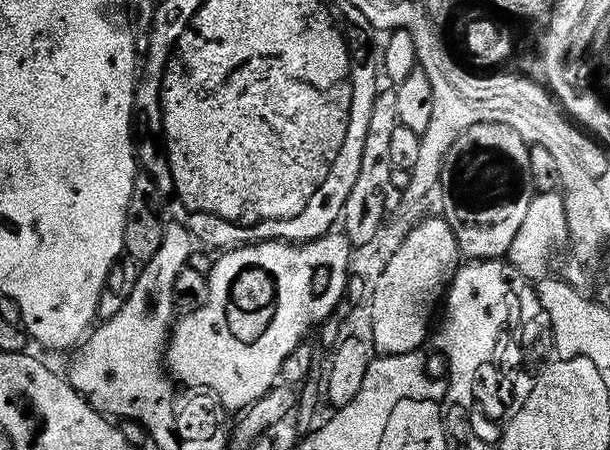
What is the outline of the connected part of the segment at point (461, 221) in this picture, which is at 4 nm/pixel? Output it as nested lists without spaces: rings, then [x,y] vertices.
[[[482,123],[470,127],[450,149],[444,161],[442,192],[444,191],[444,210],[442,216],[460,244],[461,254],[475,261],[498,261],[507,258],[511,244],[517,238],[531,201],[537,197],[538,190],[532,181],[530,171],[530,146],[522,135],[502,123]]]

